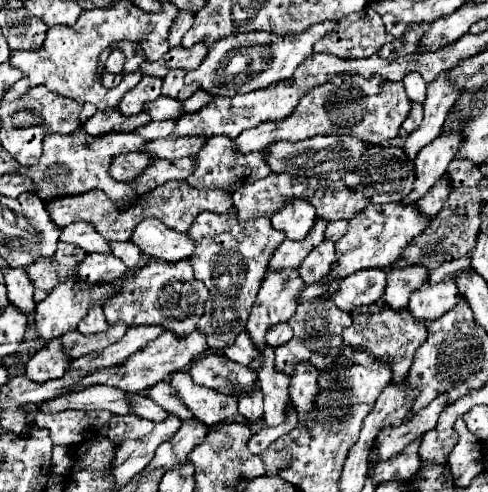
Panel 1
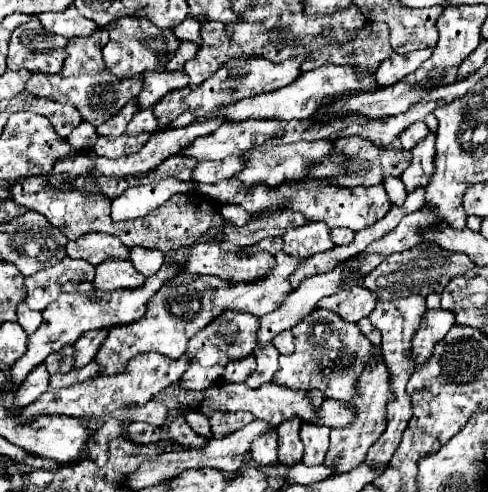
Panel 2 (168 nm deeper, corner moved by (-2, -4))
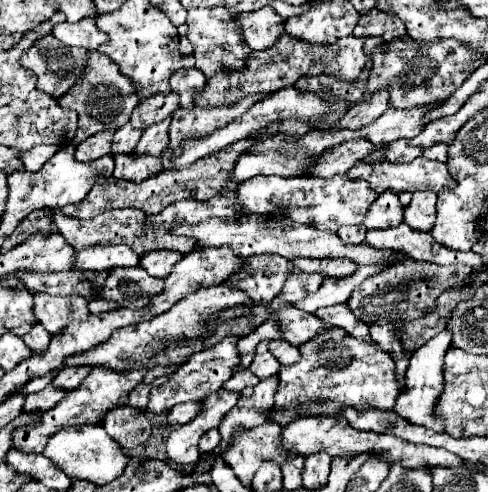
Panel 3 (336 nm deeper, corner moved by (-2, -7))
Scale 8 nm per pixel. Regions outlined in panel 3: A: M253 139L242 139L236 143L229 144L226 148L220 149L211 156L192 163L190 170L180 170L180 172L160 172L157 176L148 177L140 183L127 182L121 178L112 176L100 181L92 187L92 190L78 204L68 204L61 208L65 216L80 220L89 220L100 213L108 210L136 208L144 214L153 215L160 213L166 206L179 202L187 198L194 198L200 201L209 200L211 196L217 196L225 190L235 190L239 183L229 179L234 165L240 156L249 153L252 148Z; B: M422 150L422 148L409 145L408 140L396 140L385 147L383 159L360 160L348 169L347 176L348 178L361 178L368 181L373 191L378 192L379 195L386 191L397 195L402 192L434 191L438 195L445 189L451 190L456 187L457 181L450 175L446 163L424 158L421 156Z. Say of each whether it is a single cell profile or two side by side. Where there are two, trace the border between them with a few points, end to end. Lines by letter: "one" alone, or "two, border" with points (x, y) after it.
A: one
B: two, border (420, 156), (418, 155), (410, 162), (392, 163), (382, 160)

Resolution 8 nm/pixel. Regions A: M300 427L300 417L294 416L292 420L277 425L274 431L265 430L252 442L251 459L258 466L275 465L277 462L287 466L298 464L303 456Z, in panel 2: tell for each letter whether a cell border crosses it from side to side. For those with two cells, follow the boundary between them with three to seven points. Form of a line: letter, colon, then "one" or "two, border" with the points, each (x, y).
A: two, border (274, 431), (276, 446), (278, 461)

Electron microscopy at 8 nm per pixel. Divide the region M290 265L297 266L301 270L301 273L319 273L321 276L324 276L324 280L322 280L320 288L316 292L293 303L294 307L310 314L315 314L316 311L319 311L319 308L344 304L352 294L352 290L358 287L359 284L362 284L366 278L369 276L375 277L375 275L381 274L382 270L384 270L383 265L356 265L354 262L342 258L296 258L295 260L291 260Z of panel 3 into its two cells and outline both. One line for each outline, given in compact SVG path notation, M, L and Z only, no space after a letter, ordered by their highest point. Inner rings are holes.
M296 258L295 260L291 260L290 265L297 266L297 268L301 270L301 273L319 273L325 278L337 279L352 276L358 268L358 265L354 262L342 258Z
M358 265L356 272L347 278L324 277L316 292L298 300L293 305L303 312L315 314L319 308L344 304L352 294L352 290L362 284L369 276L375 277L375 275L381 274L382 270L384 270L383 265Z

